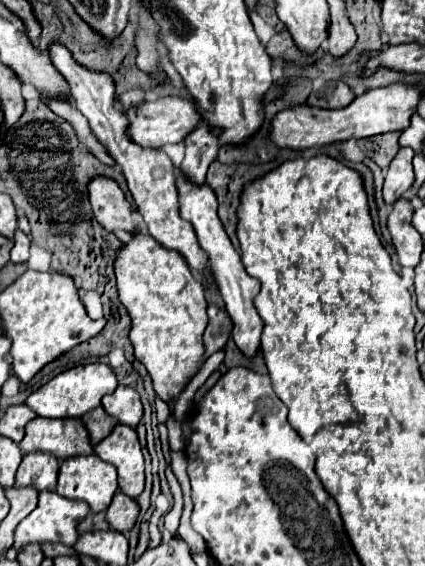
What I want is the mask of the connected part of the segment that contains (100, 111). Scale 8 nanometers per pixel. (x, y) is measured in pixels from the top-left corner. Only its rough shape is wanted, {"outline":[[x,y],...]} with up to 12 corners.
{"outline":[[59,42],[51,60],[121,166],[149,234],[201,276],[207,254],[179,218],[175,166],[129,138],[109,74]]}

